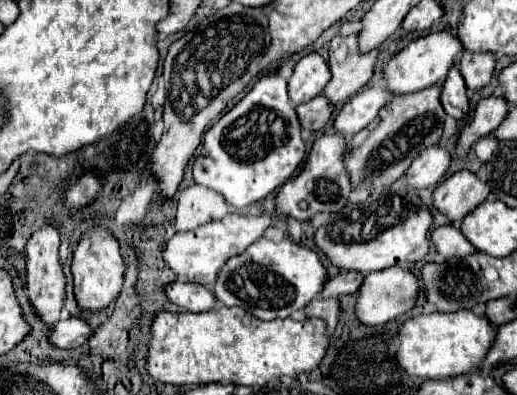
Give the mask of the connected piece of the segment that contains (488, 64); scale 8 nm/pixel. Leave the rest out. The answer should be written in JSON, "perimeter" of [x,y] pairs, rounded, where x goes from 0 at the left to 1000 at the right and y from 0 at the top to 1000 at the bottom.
{"perimeter":[[[897,132],[890,147],[890,182],[901,203],[905,228],[932,223],[952,203],[959,172],[959,142],[948,142],[940,132]]]}

